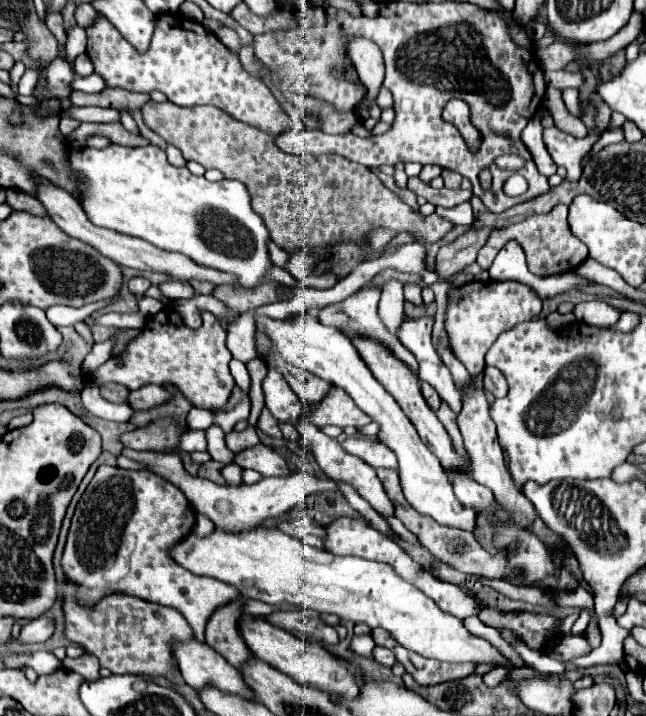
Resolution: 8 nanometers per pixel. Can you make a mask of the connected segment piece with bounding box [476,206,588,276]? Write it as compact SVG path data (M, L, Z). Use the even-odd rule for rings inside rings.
M556 206L552 212L548 214L534 214L532 218L526 218L524 222L500 228L500 230L492 230L492 234L488 236L484 248L478 250L478 258L476 262L480 264L482 270L488 270L496 258L496 254L500 252L500 248L508 242L508 240L516 240L520 242L524 254L526 254L526 262L528 262L528 270L536 276L552 276L552 274L562 274L562 272L570 272L576 270L586 258L588 258L588 250L586 246L572 236L572 232L568 230L568 206Z

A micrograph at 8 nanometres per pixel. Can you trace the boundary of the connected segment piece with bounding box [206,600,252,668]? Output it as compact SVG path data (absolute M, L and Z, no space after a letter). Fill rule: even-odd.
M244 600L228 602L228 606L220 606L212 618L208 618L206 626L206 644L212 646L216 652L220 652L234 668L242 666L252 654L244 640L238 634L236 622L242 616Z

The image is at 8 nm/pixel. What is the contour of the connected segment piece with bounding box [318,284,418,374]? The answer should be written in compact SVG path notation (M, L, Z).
M364 286L360 288L356 294L352 294L350 298L346 298L340 304L328 304L324 308L320 308L318 312L318 320L326 326L334 326L338 330L344 330L344 334L348 334L350 338L354 336L362 336L362 338L372 338L376 342L380 342L382 346L386 346L398 360L402 360L408 368L412 368L414 374L418 374L418 362L416 358L412 358L412 352L408 348L404 348L400 344L400 340L388 332L388 328L384 326L384 322L378 318L378 302L380 302L380 288L378 286Z

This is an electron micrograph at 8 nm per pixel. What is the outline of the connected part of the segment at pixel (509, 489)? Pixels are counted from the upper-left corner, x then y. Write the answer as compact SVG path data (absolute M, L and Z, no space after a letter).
M438 342L438 356L448 366L448 370L452 374L452 380L456 382L456 388L460 390L460 396L462 396L462 410L458 414L458 426L460 426L460 432L462 432L462 438L464 438L464 446L466 446L470 462L472 462L470 468L472 468L474 480L480 482L482 486L488 486L494 492L496 500L502 504L504 510L508 510L512 514L512 520L516 524L528 528L532 524L534 516L536 516L536 510L534 510L532 502L516 488L516 484L512 482L512 476L506 470L504 454L502 454L502 448L500 448L500 442L498 442L498 434L496 434L496 424L490 418L490 404L486 400L484 388L470 388L472 374L452 354L452 346L448 342Z

